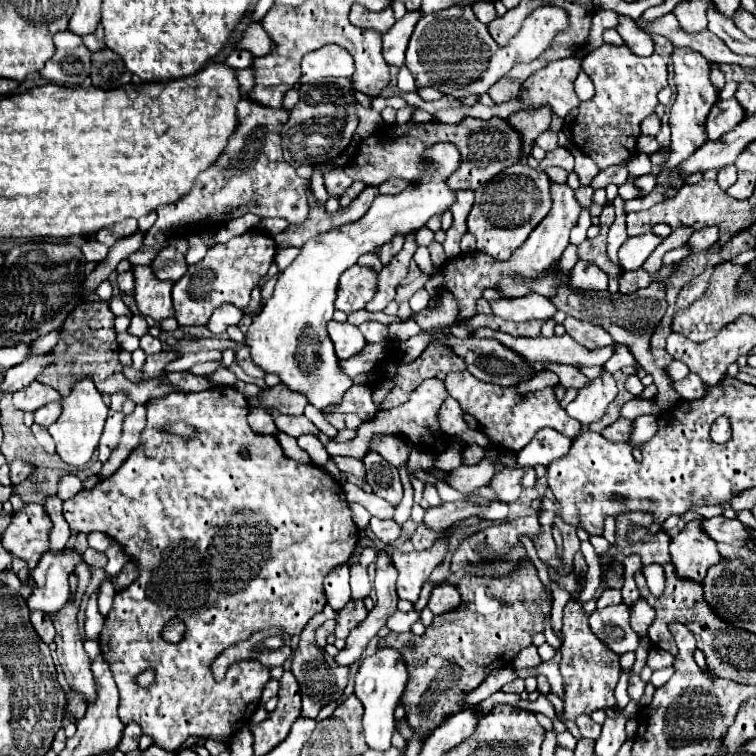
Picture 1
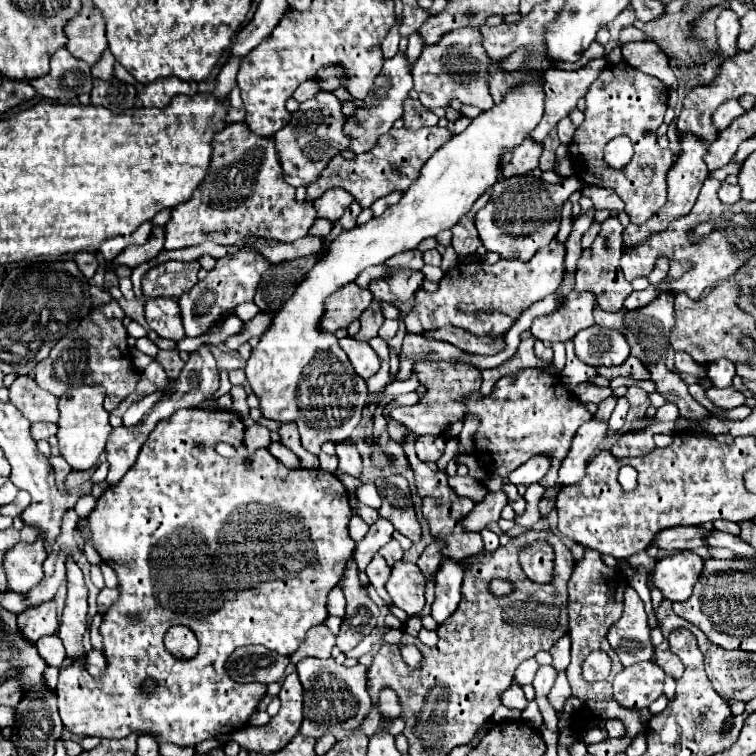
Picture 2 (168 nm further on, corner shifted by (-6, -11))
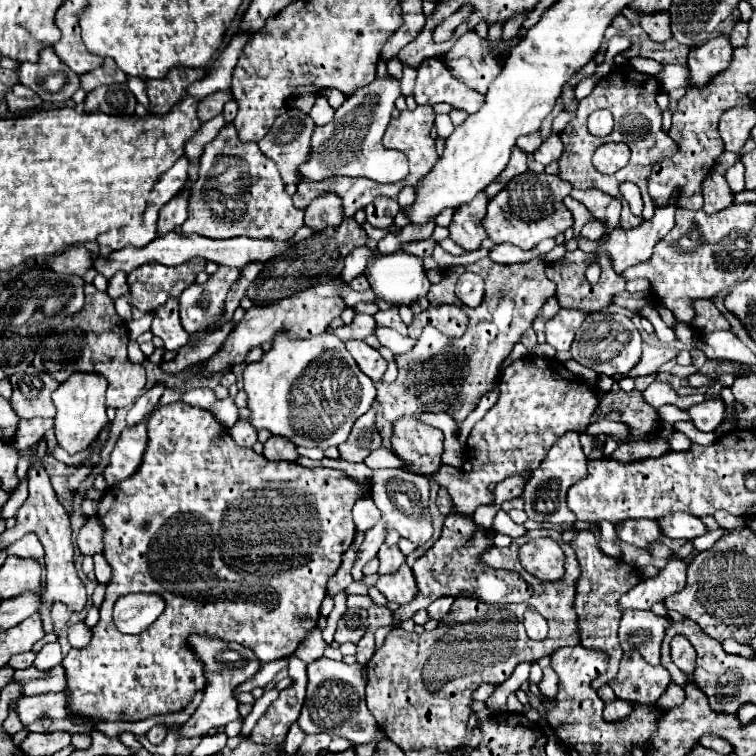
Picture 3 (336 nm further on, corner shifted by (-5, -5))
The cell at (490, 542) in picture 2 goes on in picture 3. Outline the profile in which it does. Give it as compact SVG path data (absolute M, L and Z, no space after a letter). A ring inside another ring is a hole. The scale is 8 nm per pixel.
M443 596L443 598L437 598L429 608L427 608L427 612L429 612L429 618L433 618L433 620L443 620L443 616L449 612L449 608L451 608L451 604L453 604L453 596Z

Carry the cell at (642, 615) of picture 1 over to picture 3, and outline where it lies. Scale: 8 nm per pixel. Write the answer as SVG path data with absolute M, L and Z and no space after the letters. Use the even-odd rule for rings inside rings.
M645 518L621 522L621 526L617 526L617 534L623 542L633 544L643 550L647 550L651 544L659 542L659 538L663 536L657 520L645 520Z

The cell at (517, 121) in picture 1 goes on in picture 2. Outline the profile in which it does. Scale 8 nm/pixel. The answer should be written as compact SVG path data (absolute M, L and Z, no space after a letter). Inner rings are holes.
M524 140L524 144L520 144L518 148L514 148L514 152L506 152L504 160L502 160L502 176L510 178L510 176L522 176L532 172L534 168L538 168L538 158L542 154L544 146L542 144L534 144L534 140Z

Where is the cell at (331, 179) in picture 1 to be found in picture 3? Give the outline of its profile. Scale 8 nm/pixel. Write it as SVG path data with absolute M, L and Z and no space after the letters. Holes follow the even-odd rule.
M323 194L305 208L305 224L317 232L327 226L339 226L341 220L341 198L337 194Z

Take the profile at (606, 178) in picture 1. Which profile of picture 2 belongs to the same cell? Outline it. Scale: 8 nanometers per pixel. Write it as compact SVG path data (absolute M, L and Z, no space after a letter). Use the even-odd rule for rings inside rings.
M582 188L582 196L588 196L594 202L596 210L616 210L622 212L624 204L622 200L618 200L618 196L614 196L614 192L610 192L608 188Z

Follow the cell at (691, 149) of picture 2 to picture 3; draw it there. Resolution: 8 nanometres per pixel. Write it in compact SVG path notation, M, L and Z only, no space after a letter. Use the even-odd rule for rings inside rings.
M677 196L669 200L669 206L657 208L655 216L651 220L641 222L641 226L629 230L621 230L621 228L611 230L603 240L601 248L597 250L597 254L607 252L613 258L613 268L619 274L629 266L645 262L651 256L653 246L673 228L675 210L677 210L675 202Z

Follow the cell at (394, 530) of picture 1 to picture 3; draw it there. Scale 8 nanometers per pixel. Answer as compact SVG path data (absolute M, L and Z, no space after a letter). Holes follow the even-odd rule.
M383 544L383 546L379 548L377 558L379 558L379 562L381 562L381 566L379 566L379 574L395 572L395 570L405 562L403 552L401 552L397 546L387 546L387 544Z

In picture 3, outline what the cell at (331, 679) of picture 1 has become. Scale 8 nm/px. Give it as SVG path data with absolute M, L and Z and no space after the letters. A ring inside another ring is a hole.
M319 658L307 664L307 676L309 676L307 698L305 698L301 716L297 720L299 728L305 734L325 732L329 736L343 736L353 744L371 742L379 728L365 704L365 684L367 684L365 666L359 662L345 664L329 658Z

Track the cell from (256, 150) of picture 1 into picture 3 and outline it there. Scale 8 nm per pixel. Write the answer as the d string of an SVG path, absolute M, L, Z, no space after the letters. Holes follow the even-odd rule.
M227 124L219 134L205 144L199 158L199 178L189 196L189 216L181 224L181 234L201 234L207 238L293 238L303 226L303 210L293 206L285 192L285 182L277 174L275 162L261 154L257 142L241 142L233 124Z

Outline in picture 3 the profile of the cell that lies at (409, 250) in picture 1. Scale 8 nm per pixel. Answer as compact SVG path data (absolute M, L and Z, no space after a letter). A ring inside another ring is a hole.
M357 314L351 324L345 324L341 328L333 330L333 334L343 342L345 340L363 340L373 332L375 332L375 318L369 314Z

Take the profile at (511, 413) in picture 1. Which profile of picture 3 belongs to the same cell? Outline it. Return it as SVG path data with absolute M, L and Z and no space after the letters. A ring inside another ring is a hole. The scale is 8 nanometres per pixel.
M525 356L507 366L501 374L499 388L501 396L497 404L473 426L467 440L473 470L461 474L461 468L443 464L437 474L433 474L433 480L447 488L457 512L463 514L473 514L477 506L491 504L493 494L489 492L489 484L497 484L511 474L533 472L561 434L569 430L585 432L597 408L591 384L571 374L561 362L551 362L541 356Z

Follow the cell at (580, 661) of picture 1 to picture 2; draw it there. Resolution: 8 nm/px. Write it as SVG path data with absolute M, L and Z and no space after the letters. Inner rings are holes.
M586 548L586 554L580 562L576 562L574 572L568 580L568 616L570 616L570 640L572 640L572 662L566 670L570 686L572 686L572 694L580 700L612 700L612 678L624 668L616 656L616 652L610 648L606 634L610 630L610 626L614 622L620 620L622 616L622 600L624 600L624 590L628 586L628 578L622 570L616 568L608 568L602 562L602 554L598 550ZM592 650L604 650L610 658L612 658L612 672L608 676L608 682L586 682L582 678L580 666L582 660L586 660L588 652Z

